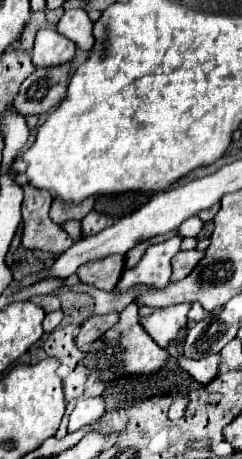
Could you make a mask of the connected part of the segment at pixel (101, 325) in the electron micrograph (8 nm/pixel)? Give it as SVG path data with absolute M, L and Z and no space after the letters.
M112 311L112 313L106 313L106 315L96 315L92 313L82 325L80 325L80 331L76 335L76 345L78 349L86 351L88 345L92 341L96 341L98 337L102 337L114 323L118 321L118 313Z

